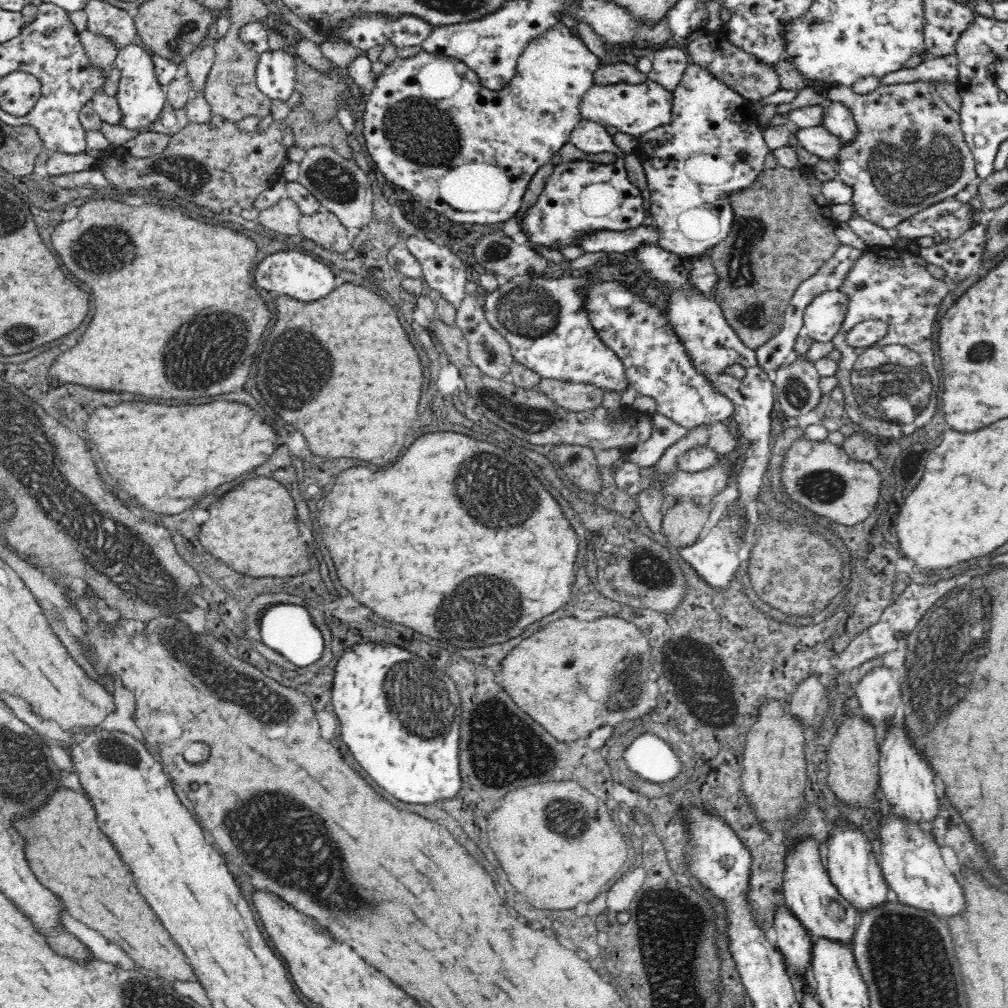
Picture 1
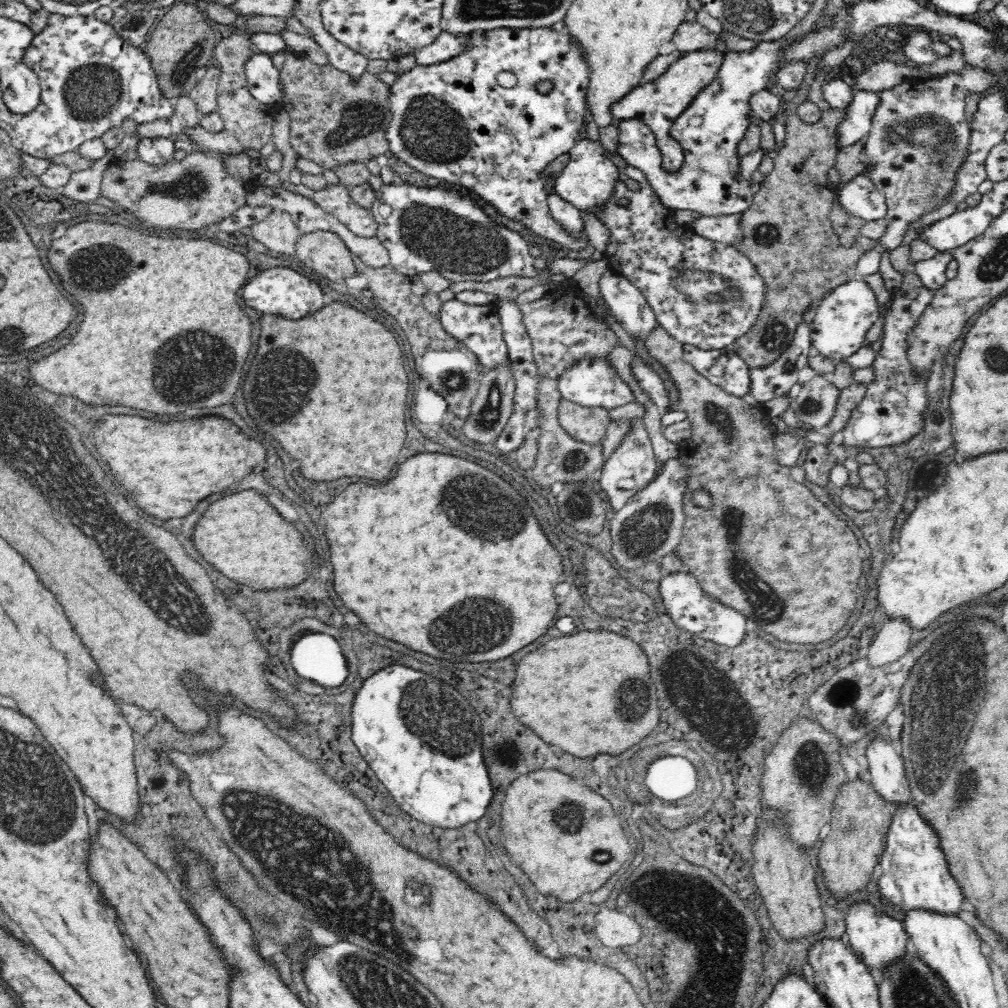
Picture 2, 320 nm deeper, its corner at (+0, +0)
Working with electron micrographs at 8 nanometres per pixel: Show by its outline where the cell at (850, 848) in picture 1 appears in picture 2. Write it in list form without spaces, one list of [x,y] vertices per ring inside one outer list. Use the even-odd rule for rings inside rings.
[[[854,904],[849,906],[846,921],[845,940],[850,948],[858,955],[858,959],[870,969],[870,972],[882,976],[896,961],[899,961],[906,952],[907,932],[903,927],[903,922],[893,919],[884,913],[878,913],[874,906],[864,904]]]

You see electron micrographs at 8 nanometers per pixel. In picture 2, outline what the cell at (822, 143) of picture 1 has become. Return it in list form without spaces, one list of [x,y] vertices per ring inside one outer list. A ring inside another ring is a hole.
[[[853,90],[852,102],[845,119],[838,129],[839,146],[852,146],[866,136],[879,105],[879,92],[873,90]]]

